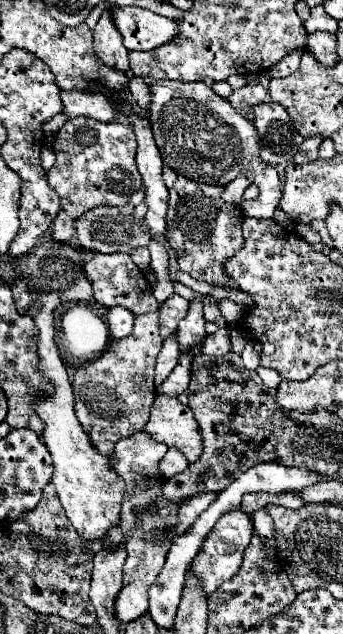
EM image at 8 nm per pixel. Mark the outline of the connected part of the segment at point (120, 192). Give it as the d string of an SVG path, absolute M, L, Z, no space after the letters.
M90 118L68 120L58 130L52 152L56 156L56 164L46 172L46 180L62 198L60 212L50 224L50 238L56 242L70 242L74 220L82 212L102 204L126 206L130 196L142 186L140 172L134 164L134 130L124 124L104 124Z

